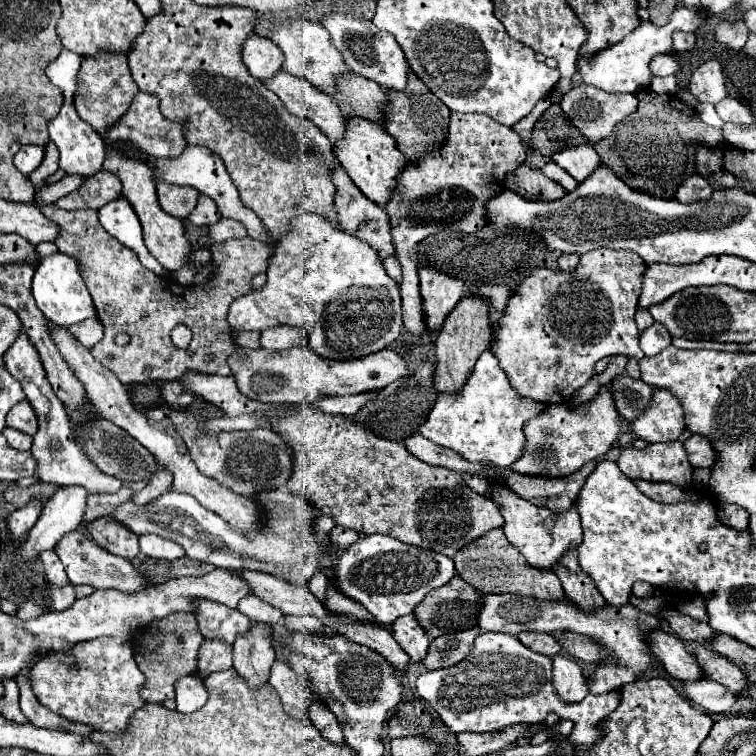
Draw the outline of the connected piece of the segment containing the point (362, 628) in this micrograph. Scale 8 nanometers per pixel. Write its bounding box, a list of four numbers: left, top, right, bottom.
[338,625,410,673]

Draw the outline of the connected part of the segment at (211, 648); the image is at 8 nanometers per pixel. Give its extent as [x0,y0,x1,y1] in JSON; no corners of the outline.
[198,639,232,677]

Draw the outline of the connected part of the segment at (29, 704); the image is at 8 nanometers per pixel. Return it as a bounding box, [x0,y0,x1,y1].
[18,659,92,737]

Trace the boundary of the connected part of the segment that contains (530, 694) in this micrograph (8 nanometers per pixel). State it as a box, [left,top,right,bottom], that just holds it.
[418,631,620,749]

